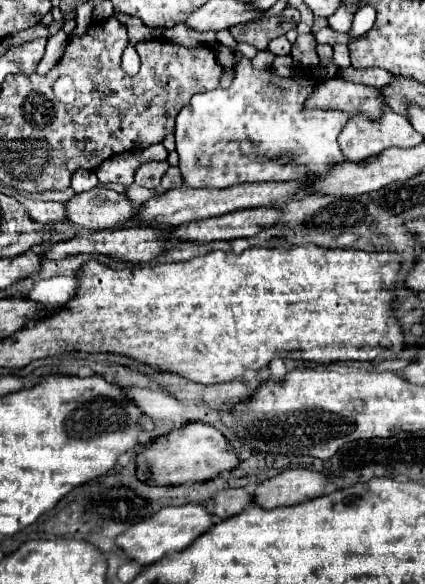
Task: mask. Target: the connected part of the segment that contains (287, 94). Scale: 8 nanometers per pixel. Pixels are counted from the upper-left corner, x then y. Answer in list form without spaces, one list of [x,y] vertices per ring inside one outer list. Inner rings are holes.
[[[242,57],[234,67],[234,81],[228,89],[216,87],[212,91],[198,93],[178,113],[174,135],[178,139],[178,167],[182,171],[184,185],[196,189],[226,189],[238,183],[306,181],[308,177],[324,177],[336,165],[344,163],[338,135],[352,115],[338,113],[338,109],[310,109],[304,105],[320,83],[322,81],[312,75],[312,69],[296,69],[290,77],[280,77],[274,69],[256,69],[250,59]]]

